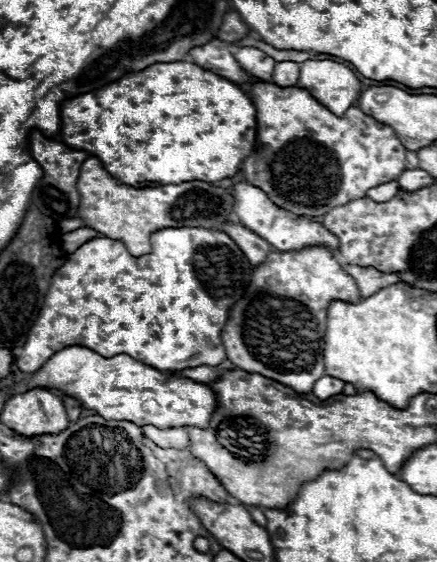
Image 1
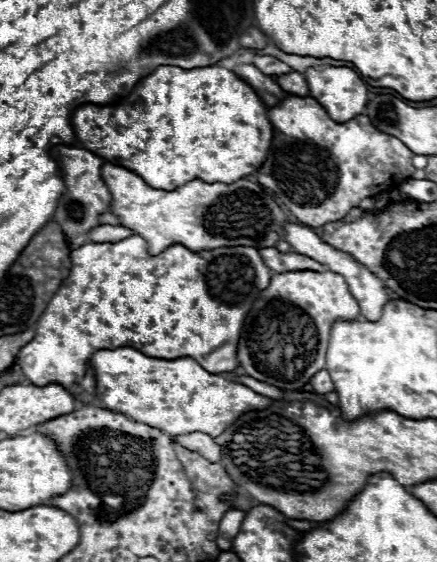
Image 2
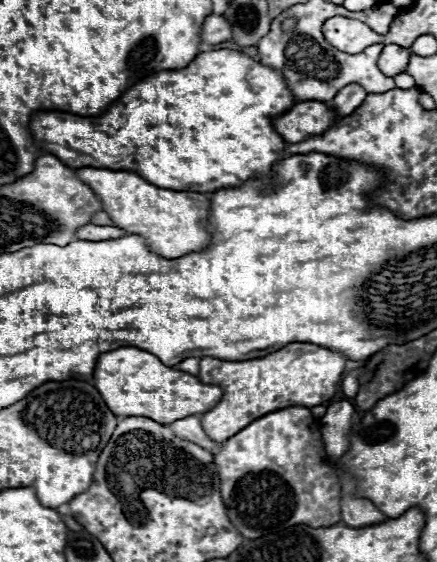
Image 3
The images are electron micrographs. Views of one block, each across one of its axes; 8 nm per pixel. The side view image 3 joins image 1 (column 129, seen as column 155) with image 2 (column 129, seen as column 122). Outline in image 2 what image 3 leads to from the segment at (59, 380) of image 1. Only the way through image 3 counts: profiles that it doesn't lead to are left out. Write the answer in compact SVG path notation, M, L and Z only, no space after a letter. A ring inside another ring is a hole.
M116 348L94 352L90 366L96 376L96 398L108 410L120 412L142 424L150 424L168 436L206 432L216 438L244 412L266 408L270 404L270 398L260 396L220 374L206 372L192 358L160 360L144 356L134 348Z

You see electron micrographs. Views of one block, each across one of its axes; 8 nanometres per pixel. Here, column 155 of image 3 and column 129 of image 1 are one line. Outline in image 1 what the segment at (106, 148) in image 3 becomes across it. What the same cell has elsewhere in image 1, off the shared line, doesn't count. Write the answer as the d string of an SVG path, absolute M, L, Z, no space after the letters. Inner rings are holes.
M166 62L166 64L152 64L140 72L132 72L122 76L120 80L116 80L114 84L108 84L106 88L76 96L74 100L66 100L66 104L62 104L62 132L60 132L60 140L64 144L68 144L74 150L84 150L90 156L96 156L102 166L106 168L106 172L114 178L118 178L124 184L130 184L134 188L158 188L158 186L166 186L166 184L180 184L180 182L192 182L192 180L204 180L204 182L218 182L224 178L232 178L236 176L236 172L240 170L244 158L250 156L250 152L254 152L254 144L256 144L256 108L254 104L248 100L248 96L230 80L204 70L196 64L190 62Z

